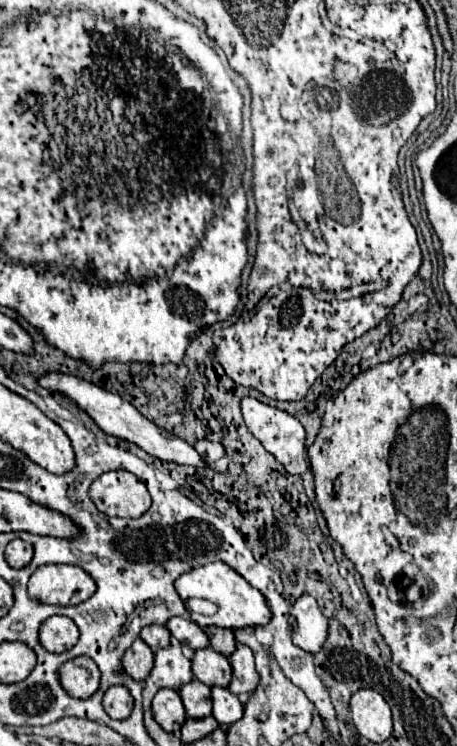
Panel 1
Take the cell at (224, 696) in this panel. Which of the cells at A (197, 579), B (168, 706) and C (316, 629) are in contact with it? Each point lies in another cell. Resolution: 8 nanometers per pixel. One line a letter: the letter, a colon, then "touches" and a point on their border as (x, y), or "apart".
A: apart
B: apart
C: apart

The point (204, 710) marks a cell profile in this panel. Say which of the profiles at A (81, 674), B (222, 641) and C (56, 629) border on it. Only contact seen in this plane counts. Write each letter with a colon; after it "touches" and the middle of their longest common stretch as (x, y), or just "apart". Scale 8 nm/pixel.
A: apart
B: apart
C: apart

